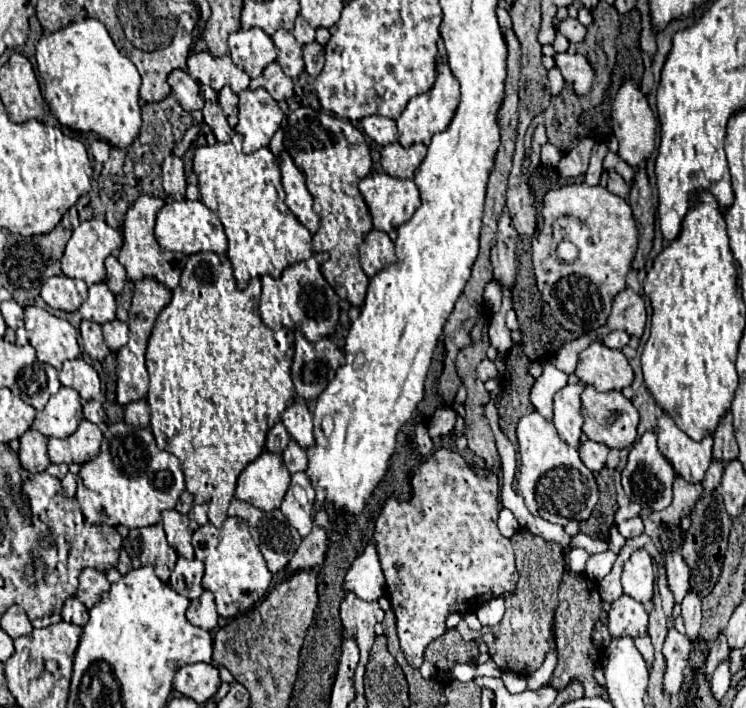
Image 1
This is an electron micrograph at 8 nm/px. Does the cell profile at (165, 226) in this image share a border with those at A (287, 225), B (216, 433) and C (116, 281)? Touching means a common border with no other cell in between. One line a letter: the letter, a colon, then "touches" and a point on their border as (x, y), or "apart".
A: touches (218, 219)
B: touches (207, 251)
C: apart

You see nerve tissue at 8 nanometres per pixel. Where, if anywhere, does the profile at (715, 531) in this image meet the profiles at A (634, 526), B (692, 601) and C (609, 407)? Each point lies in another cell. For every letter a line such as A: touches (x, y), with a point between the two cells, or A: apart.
A: apart
B: touches (695, 591)
C: apart

